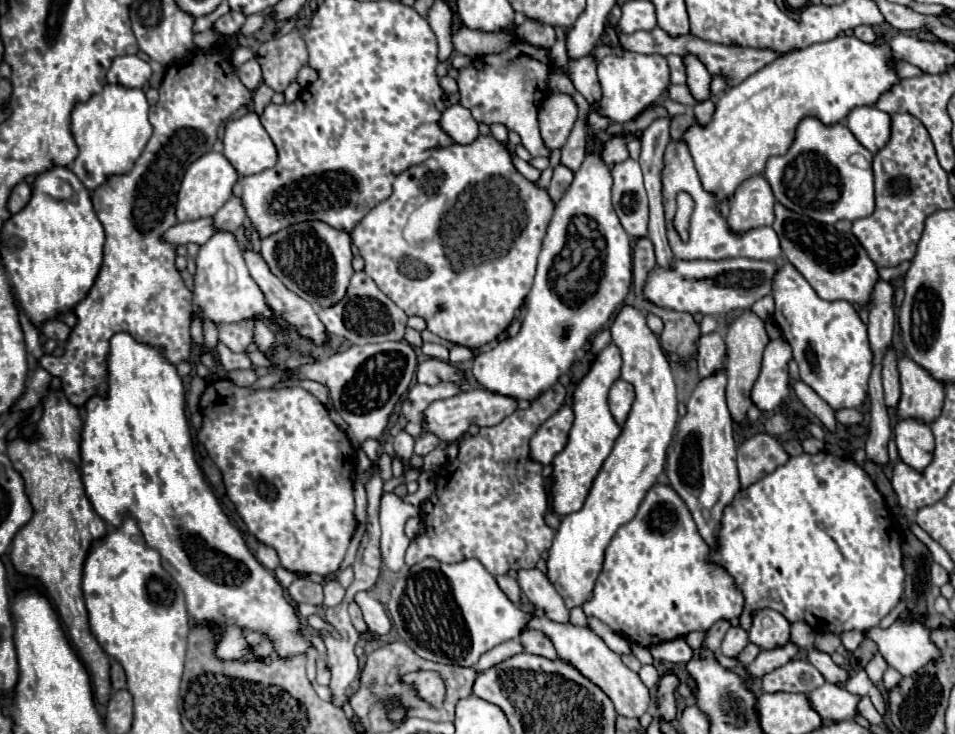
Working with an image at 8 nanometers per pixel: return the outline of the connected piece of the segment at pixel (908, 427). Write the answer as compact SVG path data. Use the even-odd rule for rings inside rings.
M899 420L895 424L895 442L899 450L899 460L917 472L923 472L933 460L933 434L927 424L917 420Z

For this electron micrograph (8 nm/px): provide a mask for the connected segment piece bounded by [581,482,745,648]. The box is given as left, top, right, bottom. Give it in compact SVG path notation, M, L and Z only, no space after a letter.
M657 482L645 494L635 518L621 526L605 548L603 570L595 580L591 598L581 608L587 616L599 618L629 642L647 648L673 638L683 638L693 630L709 630L719 618L733 620L743 612L743 606L743 592L737 588L733 576L721 564L711 560L711 550L703 538L699 538L687 504L669 484Z

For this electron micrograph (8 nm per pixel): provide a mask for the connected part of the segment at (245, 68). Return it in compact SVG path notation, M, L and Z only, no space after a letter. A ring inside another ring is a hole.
M249 60L243 66L239 66L239 78L251 92L255 92L257 86L261 84L261 66L259 66L259 62Z

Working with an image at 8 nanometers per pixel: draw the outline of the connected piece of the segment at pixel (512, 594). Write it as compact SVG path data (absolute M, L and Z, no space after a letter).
M509 574L499 576L497 578L497 584L499 584L499 588L507 594L507 598L513 604L519 604L519 600L521 600L521 588L519 588L519 584L517 584L517 580L513 576L509 576Z

